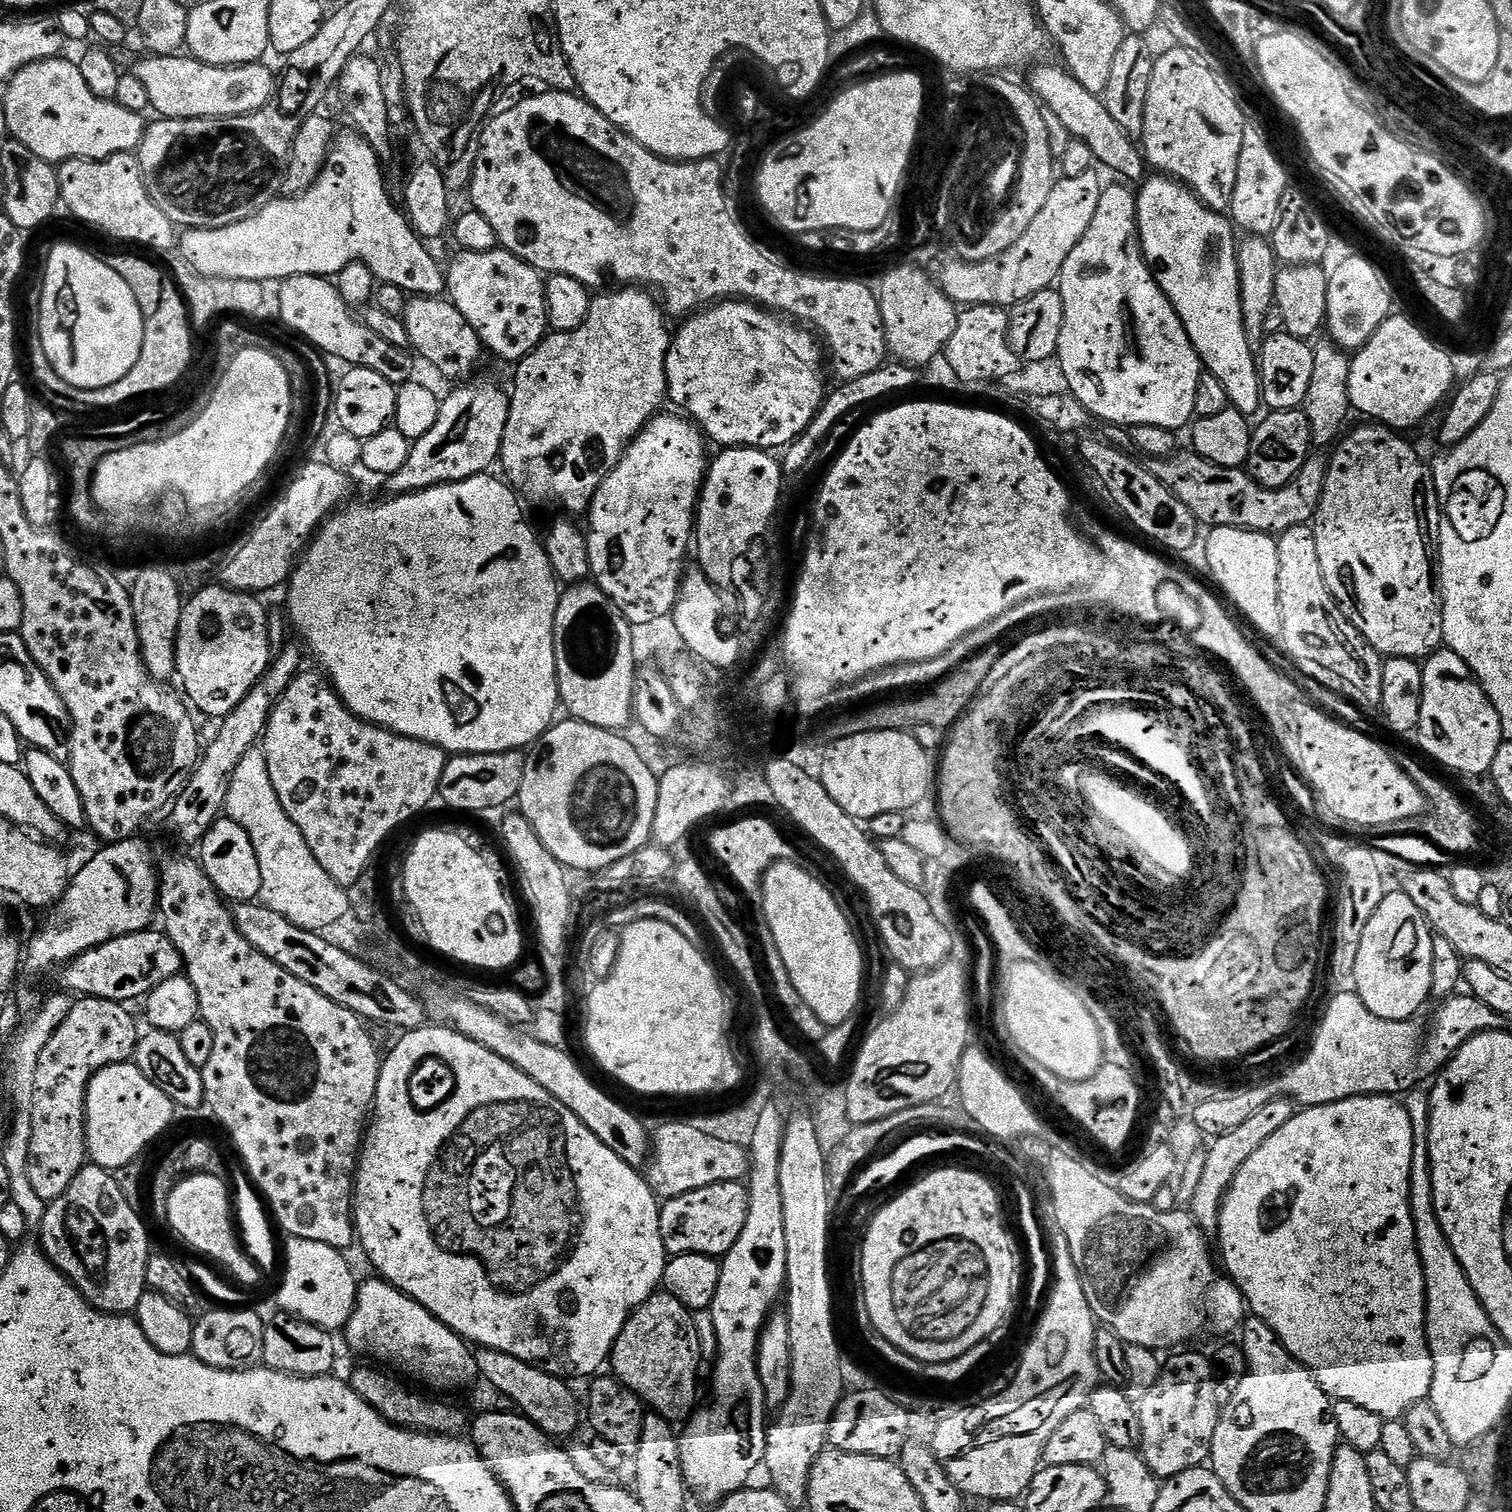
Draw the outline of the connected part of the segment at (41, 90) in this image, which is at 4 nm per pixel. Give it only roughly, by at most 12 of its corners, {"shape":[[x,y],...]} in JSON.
{"shape":[[79,63],[7,81],[9,137],[53,166],[135,153],[145,117]]}

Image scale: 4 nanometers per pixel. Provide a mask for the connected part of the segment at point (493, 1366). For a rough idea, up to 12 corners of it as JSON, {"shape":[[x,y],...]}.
{"shape":[[493,1348],[479,1377],[550,1438],[578,1426],[565,1379]]}

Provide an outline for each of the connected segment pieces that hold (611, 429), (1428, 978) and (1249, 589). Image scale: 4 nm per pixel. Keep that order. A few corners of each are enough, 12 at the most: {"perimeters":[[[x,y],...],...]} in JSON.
{"perimeters":[[[593,299],[515,365],[498,460],[587,513],[668,395],[665,309]],[[1389,891],[1366,922],[1355,993],[1412,1020],[1432,993],[1422,910]],[[1214,528],[1208,568],[1256,628],[1280,618],[1276,540]]]}

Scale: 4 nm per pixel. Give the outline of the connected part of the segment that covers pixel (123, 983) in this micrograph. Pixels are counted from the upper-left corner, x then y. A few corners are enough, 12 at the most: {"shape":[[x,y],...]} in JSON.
{"shape":[[163,931],[116,936],[63,965],[80,998],[147,997],[182,961]]}

